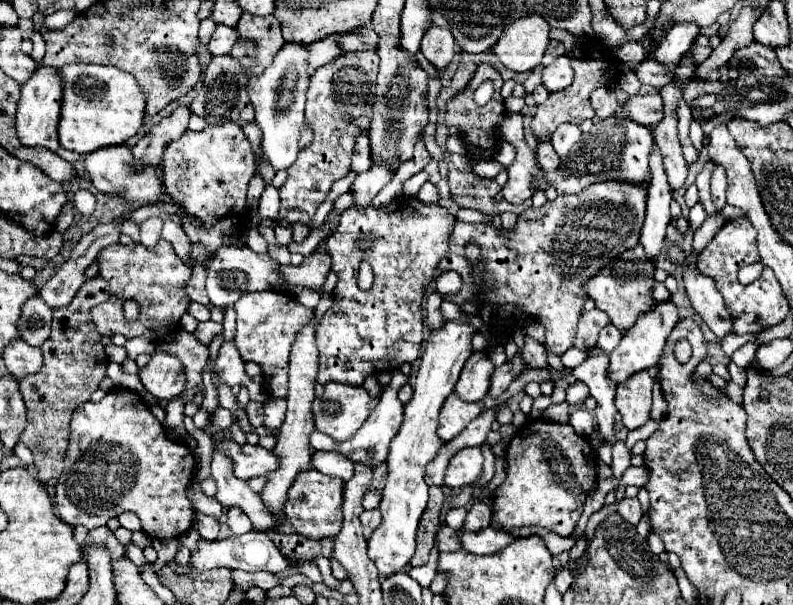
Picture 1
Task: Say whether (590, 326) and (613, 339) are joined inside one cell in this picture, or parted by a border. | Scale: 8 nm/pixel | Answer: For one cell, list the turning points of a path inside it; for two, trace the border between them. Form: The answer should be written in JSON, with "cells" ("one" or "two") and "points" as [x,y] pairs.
{"cells":"two","points":[[596,346],[596,341],[598,340],[601,330],[611,324]]}

